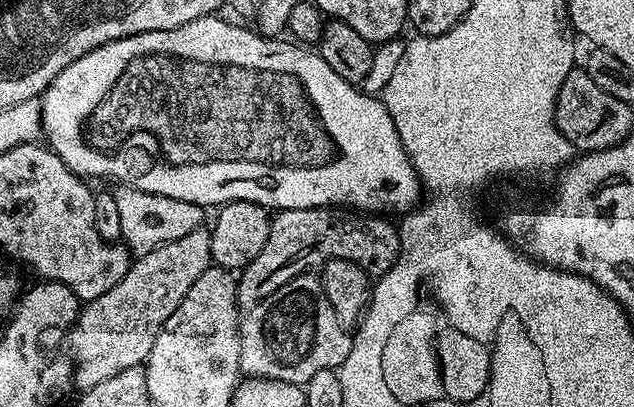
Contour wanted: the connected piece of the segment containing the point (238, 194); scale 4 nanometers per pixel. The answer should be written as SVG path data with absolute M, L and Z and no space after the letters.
M220 16L198 18L177 28L141 32L128 38L118 38L99 46L93 52L81 56L69 68L62 70L41 95L43 111L42 137L52 152L80 179L108 178L111 184L131 186L141 192L153 192L157 196L169 196L173 200L185 200L204 208L218 208L229 202L255 202L272 211L308 210L314 206L339 208L352 206L352 211L366 212L371 216L402 216L418 207L421 202L421 179L413 168L411 158L397 136L393 116L383 107L378 97L362 94L358 85L341 80L318 52L304 48L282 37L264 38L254 29L234 26Z

